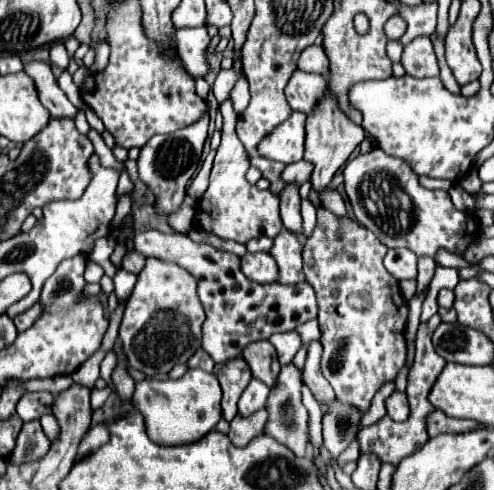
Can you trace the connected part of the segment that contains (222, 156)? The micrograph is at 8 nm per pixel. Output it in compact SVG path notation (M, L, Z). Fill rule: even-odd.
M230 98L220 104L220 112L224 116L222 144L218 146L214 168L210 174L210 186L202 196L202 206L196 212L196 222L208 232L214 232L220 238L236 240L240 244L246 244L250 238L258 238L258 236L276 238L282 230L280 208L278 208L280 200L274 198L270 190L258 190L246 180L246 170L250 168L250 160L242 142L238 142L238 136L234 130L238 116L232 108Z

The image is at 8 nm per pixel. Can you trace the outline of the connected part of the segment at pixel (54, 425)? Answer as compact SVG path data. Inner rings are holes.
M44 415L40 419L41 426L50 441L54 441L60 434L60 428L53 415Z

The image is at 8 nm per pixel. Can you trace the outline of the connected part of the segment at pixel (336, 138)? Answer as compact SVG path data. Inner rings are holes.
M326 88L322 98L316 102L314 110L310 112L310 116L306 118L306 154L304 154L304 160L312 162L314 164L314 172L312 172L312 186L318 190L318 198L320 198L320 204L326 206L328 210L332 210L334 214L338 216L346 216L346 206L344 206L344 200L342 196L332 190L328 192L326 186L330 184L332 176L336 174L336 170L340 166L346 164L348 156L352 154L352 150L362 142L364 138L364 128L354 124L338 106L338 98L336 94Z

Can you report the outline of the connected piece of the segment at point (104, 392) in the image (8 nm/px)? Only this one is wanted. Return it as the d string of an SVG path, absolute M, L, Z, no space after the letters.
M108 386L103 389L98 389L96 387L92 388L91 392L91 408L93 410L98 409L105 403L110 394L112 393L112 389Z

